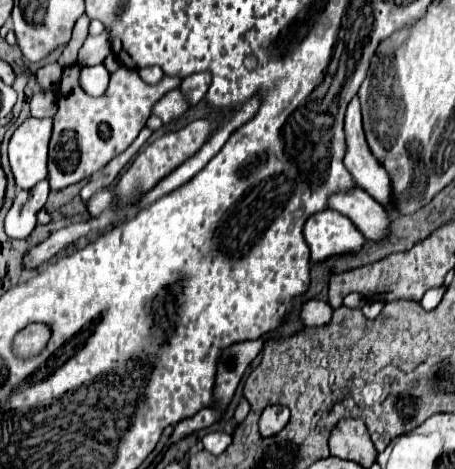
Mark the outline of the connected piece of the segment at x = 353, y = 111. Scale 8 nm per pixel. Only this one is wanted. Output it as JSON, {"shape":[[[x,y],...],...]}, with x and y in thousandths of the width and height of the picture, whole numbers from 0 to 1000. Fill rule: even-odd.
{"shape":[[[780,205],[767,217],[763,243],[758,243],[758,299],[763,299],[763,320],[758,320],[758,354],[771,367],[776,384],[785,397],[793,397],[798,405],[807,405],[829,431],[837,431],[842,439],[855,435],[859,414],[855,414],[855,380],[846,371],[846,362],[837,358],[837,350],[820,337],[807,303],[802,303],[802,286],[798,286],[798,269],[793,269],[793,222],[789,222],[789,205]]]}

